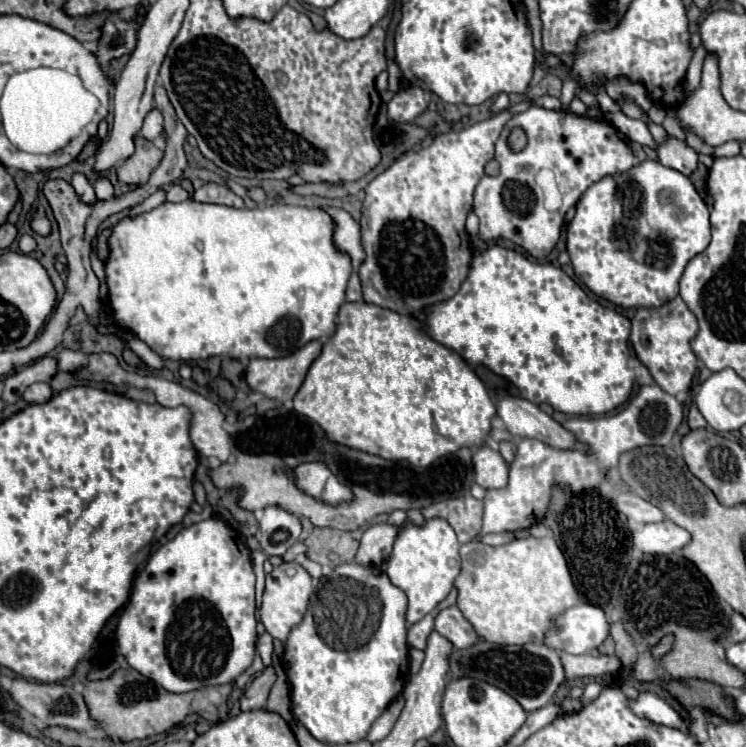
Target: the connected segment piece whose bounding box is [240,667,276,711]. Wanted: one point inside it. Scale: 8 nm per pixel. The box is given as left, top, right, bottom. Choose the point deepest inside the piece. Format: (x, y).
(255, 696)

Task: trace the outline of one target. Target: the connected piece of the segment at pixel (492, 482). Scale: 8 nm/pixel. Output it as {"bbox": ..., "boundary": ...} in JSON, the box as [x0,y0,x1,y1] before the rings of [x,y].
{"bbox":[472,447,508,489],"boundary":[[[480,447],[474,451],[472,457],[474,463],[474,481],[490,489],[502,489],[508,483],[508,463],[502,459],[498,451],[492,451],[490,447]]]}

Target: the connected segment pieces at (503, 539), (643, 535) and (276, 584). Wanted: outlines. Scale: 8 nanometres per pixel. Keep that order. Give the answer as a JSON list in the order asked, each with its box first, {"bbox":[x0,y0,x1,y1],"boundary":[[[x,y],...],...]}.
[{"bbox":[480,533,514,547],"boundary":[[[490,533],[490,535],[484,535],[480,541],[486,543],[486,545],[492,545],[492,547],[498,547],[498,545],[506,545],[514,539],[512,533]]]},{"bbox":[632,519,692,555],"boundary":[[[666,519],[662,523],[644,525],[640,531],[634,533],[632,541],[636,547],[640,547],[646,553],[668,555],[668,553],[682,551],[692,541],[692,535],[686,529]]]},{"bbox":[260,561,312,641],"boundary":[[[284,561],[282,565],[274,567],[272,573],[266,575],[266,589],[260,607],[260,621],[264,623],[266,631],[276,639],[286,641],[290,629],[302,621],[310,595],[312,595],[312,577],[302,565],[294,561]]]}]

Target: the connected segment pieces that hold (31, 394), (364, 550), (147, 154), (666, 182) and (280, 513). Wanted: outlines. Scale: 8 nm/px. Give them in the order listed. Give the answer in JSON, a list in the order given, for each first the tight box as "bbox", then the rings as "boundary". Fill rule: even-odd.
[{"bbox":[22,383,50,403],"boundary":[[[32,383],[32,385],[24,391],[22,399],[24,399],[26,403],[44,403],[44,401],[50,399],[50,385],[46,385],[46,383]]]},{"bbox":[356,523,402,567],"boundary":[[[378,523],[378,525],[368,527],[362,535],[356,561],[366,567],[380,565],[382,555],[392,553],[392,543],[398,537],[400,529],[402,525],[392,525],[392,523]]]},{"bbox":[116,137,164,185],"boundary":[[[136,137],[136,151],[132,157],[128,157],[116,171],[118,171],[118,181],[126,185],[144,185],[150,177],[150,173],[158,167],[164,151],[158,149],[152,141],[146,141],[144,137]]]},{"bbox":[566,159,710,307],"boundary":[[[646,159],[626,173],[608,175],[594,183],[578,201],[574,219],[566,229],[566,251],[574,275],[598,297],[620,307],[660,307],[678,295],[678,281],[686,263],[710,243],[708,207],[680,171],[670,171]]]},{"bbox":[256,505,302,555],"boundary":[[[268,505],[260,519],[256,539],[266,555],[284,555],[284,551],[298,541],[302,533],[302,519],[280,505]]]}]

